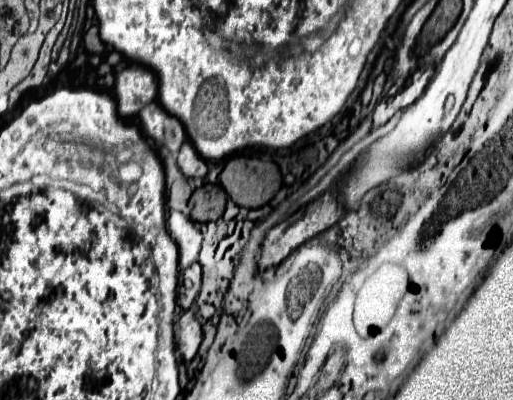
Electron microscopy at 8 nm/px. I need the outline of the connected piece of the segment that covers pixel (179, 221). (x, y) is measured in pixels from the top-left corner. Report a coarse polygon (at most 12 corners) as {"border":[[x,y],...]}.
{"border":[[171,211],[167,229],[179,247],[179,267],[197,261],[201,231]]}

